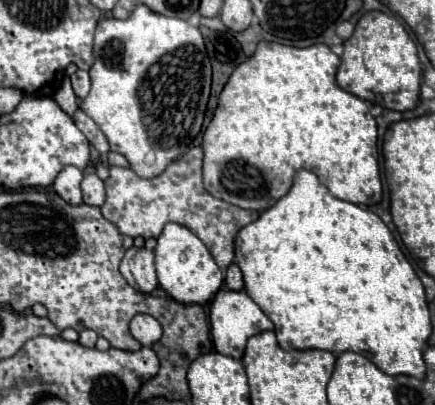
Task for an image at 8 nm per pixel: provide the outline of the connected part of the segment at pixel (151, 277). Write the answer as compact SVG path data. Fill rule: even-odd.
M130 247L120 263L122 277L138 291L152 293L158 287L156 269L154 269L154 251L146 247Z

